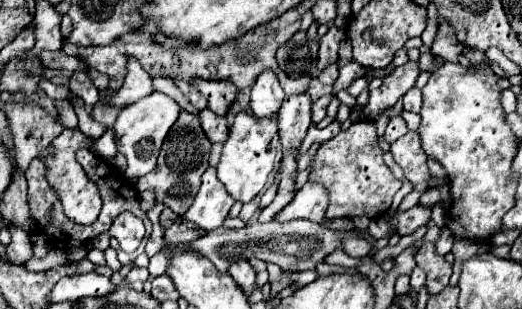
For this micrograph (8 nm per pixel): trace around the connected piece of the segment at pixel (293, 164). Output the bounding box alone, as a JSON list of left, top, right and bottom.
[259,93,311,223]

